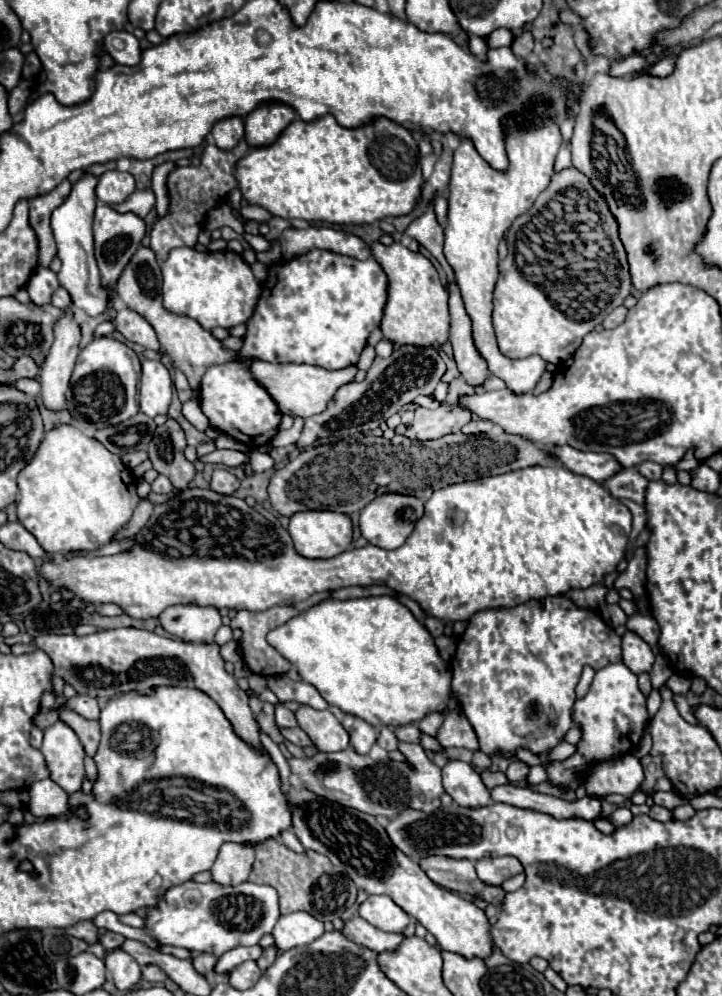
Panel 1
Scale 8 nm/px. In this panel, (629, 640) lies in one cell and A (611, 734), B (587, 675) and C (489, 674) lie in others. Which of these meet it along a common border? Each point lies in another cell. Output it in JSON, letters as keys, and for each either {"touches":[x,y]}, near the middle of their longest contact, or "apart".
{"A":{"touches":[629,668]},"B":"apart","C":{"touches":[620,650]}}

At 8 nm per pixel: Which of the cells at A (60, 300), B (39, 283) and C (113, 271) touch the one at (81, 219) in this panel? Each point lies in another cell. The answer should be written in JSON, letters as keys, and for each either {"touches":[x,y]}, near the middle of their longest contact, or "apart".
{"A":{"touches":[68,293]},"B":{"touches":[58,279]},"C":{"touches":[95,259]}}

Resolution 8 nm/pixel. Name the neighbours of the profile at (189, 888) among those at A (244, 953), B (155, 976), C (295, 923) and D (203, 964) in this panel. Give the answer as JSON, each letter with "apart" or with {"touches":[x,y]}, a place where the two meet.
{"A":{"touches":[237,946]},"B":"apart","C":{"touches":[275,924]},"D":{"touches":[210,953]}}

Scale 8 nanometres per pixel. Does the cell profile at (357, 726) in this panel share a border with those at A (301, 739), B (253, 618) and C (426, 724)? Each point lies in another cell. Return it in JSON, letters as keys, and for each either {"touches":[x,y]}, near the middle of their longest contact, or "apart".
{"A":"apart","B":"apart","C":"apart"}

